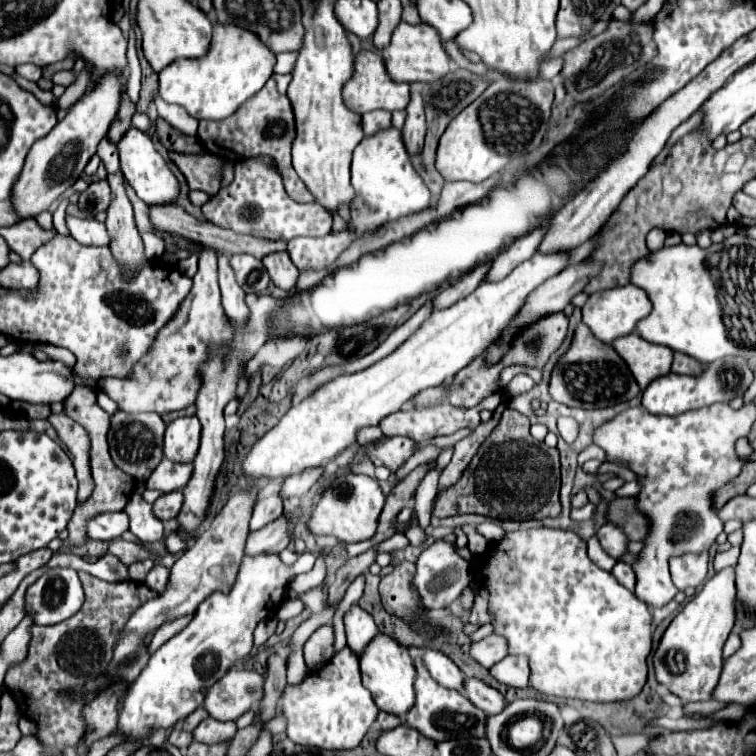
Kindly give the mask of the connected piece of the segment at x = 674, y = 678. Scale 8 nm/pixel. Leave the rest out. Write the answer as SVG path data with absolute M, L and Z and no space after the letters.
M735 570L717 572L705 586L683 606L671 620L657 650L653 652L653 668L659 684L667 686L683 702L709 700L717 686L723 656L721 648L735 626Z

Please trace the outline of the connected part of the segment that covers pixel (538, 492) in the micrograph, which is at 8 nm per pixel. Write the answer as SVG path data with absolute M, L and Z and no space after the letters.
M505 408L499 424L485 438L457 484L441 490L433 508L437 518L483 514L499 520L531 520L559 512L559 452L537 442L529 434L529 418L513 408Z

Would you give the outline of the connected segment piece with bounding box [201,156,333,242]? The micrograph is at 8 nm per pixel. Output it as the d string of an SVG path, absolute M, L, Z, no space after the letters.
M267 156L237 162L235 164L235 180L227 188L221 188L219 194L215 194L207 204L201 206L205 218L217 226L235 230L239 234L251 234L251 236L259 236L259 238L267 238L267 240L289 242L291 238L297 238L297 236L325 236L325 234L329 234L333 228L331 214L319 204L299 204L299 202L291 200L283 188L281 178L269 170L269 162L271 162L271 158L267 158Z

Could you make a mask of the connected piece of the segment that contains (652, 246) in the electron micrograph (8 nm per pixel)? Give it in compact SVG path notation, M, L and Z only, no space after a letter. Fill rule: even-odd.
M655 228L655 230L651 230L649 232L649 236L647 236L647 246L649 246L649 250L661 250L663 248L663 242L665 242L665 232L663 230L659 230L659 228ZM655 234L655 236L653 236Z

